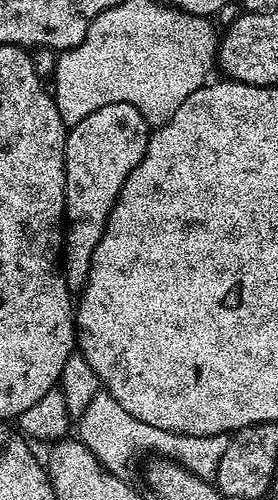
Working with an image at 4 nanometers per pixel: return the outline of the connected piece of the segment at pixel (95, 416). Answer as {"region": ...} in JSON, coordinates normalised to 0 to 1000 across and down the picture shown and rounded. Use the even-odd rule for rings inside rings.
{"region":[[[356,784],[338,792],[306,828],[281,840],[281,852],[284,882],[302,884],[324,904],[338,904],[338,912],[381,940],[406,944],[439,944],[432,940],[453,938],[486,920],[500,900],[518,900],[558,884],[579,910],[604,912],[619,902],[619,868],[568,866],[550,852],[500,844],[482,832],[468,832],[468,824],[453,824],[453,816],[439,816],[439,808],[424,808],[424,800],[410,800],[410,792],[381,784]]]}

